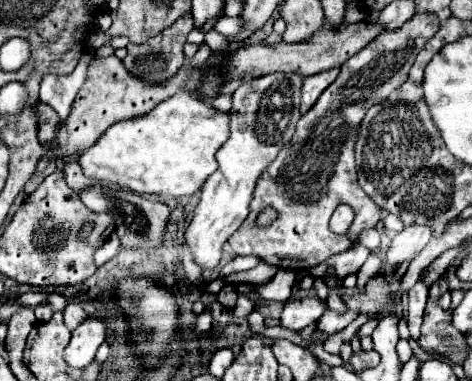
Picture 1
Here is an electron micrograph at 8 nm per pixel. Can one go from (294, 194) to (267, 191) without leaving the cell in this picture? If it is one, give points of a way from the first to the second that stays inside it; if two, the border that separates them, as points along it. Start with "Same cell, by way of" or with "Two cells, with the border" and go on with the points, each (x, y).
Same cell, by way of (280, 193)

